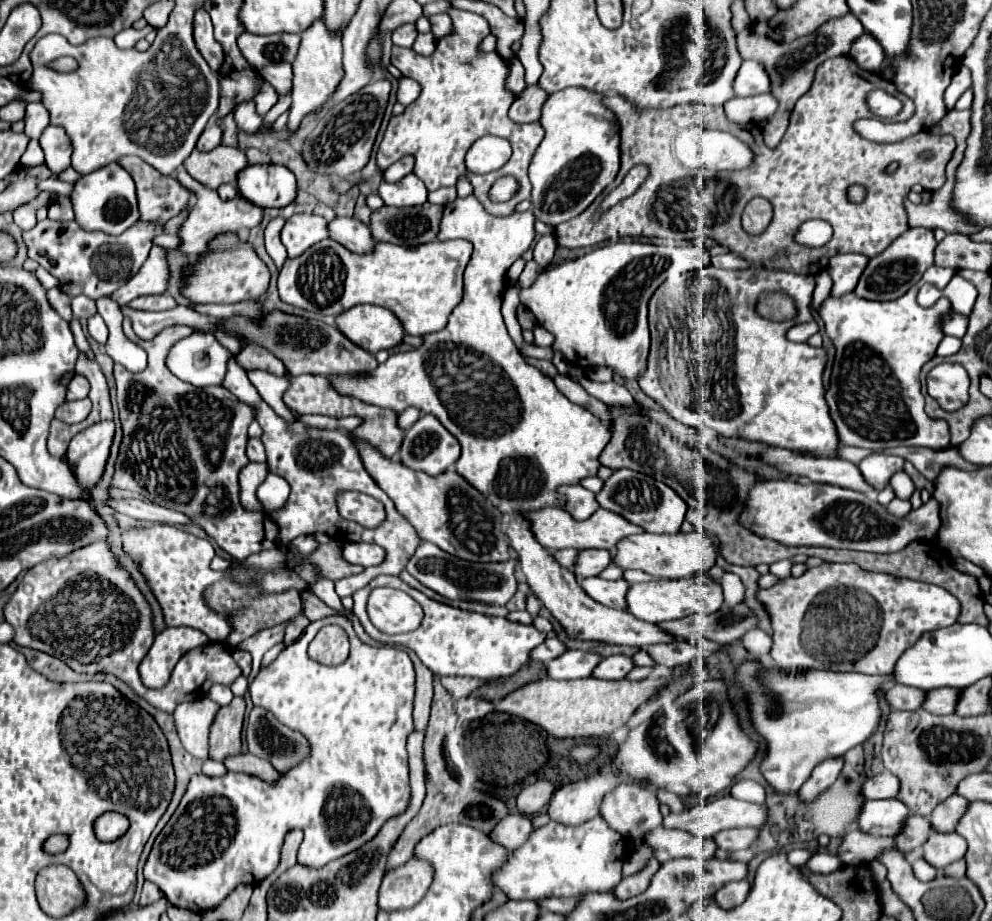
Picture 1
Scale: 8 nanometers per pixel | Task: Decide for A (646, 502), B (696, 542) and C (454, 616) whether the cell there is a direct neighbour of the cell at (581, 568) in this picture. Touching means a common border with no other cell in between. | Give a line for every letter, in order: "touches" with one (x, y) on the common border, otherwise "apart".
A: apart
B: touches (610, 555)
C: apart

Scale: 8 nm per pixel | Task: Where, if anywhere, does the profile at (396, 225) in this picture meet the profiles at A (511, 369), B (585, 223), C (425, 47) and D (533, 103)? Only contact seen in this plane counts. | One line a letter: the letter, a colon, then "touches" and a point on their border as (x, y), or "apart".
A: touches (439, 223)
B: apart
C: apart
D: apart

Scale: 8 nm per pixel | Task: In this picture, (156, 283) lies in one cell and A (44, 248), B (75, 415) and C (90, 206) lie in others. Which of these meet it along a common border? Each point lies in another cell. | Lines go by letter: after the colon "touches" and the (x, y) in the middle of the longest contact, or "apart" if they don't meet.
A: touches (134, 274)
B: apart
C: apart

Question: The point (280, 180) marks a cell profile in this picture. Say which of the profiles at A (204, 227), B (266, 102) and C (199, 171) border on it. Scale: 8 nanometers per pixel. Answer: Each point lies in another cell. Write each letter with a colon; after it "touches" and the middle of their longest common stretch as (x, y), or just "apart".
A: touches (251, 202)
B: apart
C: touches (239, 171)

